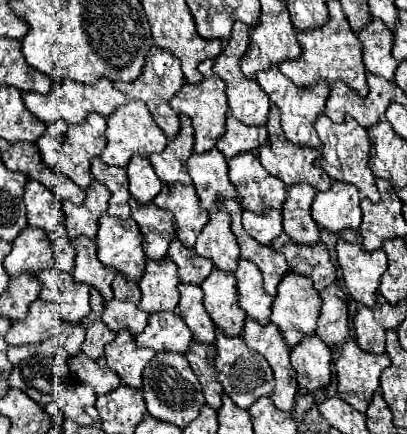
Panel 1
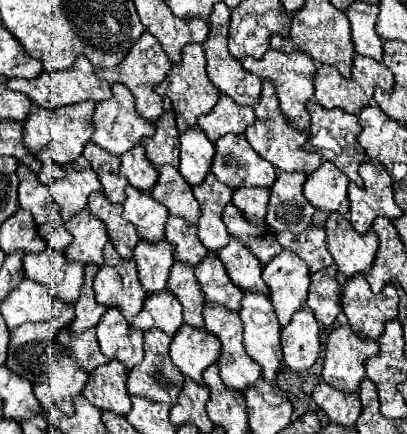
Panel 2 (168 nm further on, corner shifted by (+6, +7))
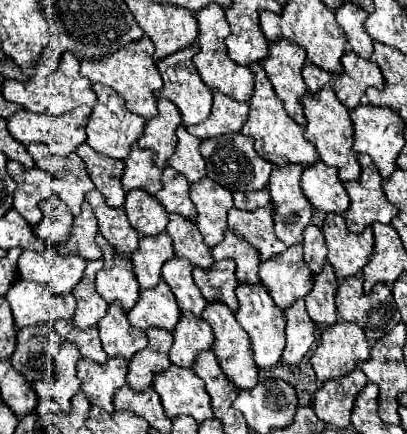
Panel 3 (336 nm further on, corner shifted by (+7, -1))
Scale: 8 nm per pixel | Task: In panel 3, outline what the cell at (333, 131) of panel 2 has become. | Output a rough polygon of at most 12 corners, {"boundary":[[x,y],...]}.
{"boundary":[[335,92],[307,94],[305,136],[341,182],[357,180],[353,122]]}

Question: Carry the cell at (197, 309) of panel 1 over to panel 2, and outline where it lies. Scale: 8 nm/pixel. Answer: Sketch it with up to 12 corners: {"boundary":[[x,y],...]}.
{"boundary":[[174,262],[166,288],[184,308],[184,322],[204,326],[204,294],[194,266]]}

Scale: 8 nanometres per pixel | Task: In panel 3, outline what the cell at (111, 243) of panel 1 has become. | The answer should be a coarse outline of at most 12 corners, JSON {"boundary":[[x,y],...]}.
{"boundary":[[99,190],[91,204],[99,232],[119,254],[137,250],[139,234],[123,208],[105,204]]}

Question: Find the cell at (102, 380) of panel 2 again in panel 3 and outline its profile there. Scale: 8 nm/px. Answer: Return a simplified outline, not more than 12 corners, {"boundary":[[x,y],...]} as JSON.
{"boundary":[[79,360],[77,378],[91,406],[113,412],[127,362]]}

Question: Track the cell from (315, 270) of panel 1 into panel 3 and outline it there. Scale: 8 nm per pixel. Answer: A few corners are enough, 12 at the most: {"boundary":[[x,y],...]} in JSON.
{"boundary":[[317,226],[303,232],[303,256],[313,274],[327,262],[323,232]]}

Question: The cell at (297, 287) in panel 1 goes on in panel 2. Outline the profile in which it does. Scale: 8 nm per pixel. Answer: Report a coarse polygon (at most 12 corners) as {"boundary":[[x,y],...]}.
{"boundary":[[292,250],[264,266],[274,312],[286,326],[306,302],[310,270]]}

